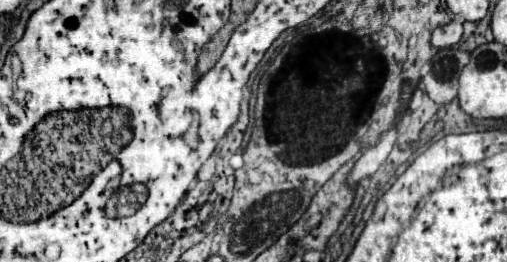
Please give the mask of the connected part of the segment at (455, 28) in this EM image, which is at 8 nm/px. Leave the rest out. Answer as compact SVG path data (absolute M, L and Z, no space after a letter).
M454 19L444 27L438 27L432 31L432 45L442 49L442 47L452 47L460 41L462 37L462 21Z

